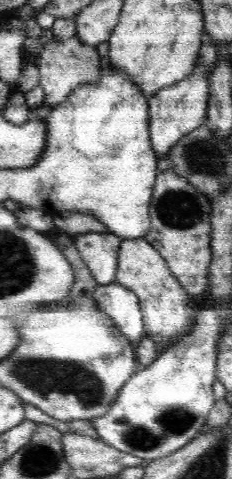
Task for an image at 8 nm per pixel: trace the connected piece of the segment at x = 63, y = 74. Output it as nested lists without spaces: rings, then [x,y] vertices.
[[[77,35],[67,40],[55,40],[55,37],[45,43],[40,52],[38,69],[40,84],[45,92],[43,103],[53,109],[63,103],[65,98],[81,84],[96,82],[100,78],[101,58],[97,46],[87,46],[77,38]]]

